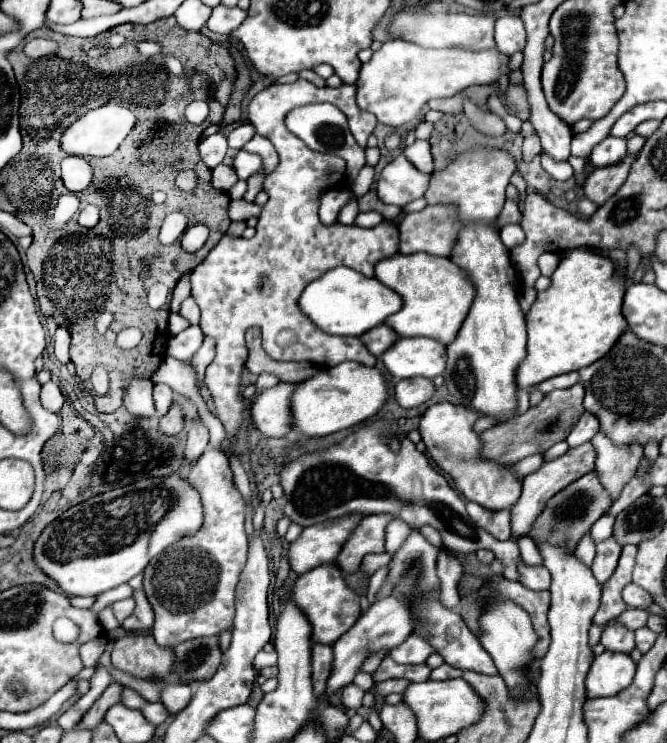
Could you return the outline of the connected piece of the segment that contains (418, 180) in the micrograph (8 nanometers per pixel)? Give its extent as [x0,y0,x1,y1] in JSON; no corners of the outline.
[377,155,429,207]

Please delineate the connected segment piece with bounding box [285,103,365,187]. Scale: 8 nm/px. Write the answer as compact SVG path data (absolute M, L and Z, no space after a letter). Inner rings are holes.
M311 103L311 105L297 107L285 117L285 123L287 123L287 129L291 133L295 133L299 139L303 139L307 143L307 147L311 147L313 151L343 157L347 161L347 187L353 185L361 167L365 167L365 151L355 143L349 127L347 127L347 117L335 105L331 105L331 103Z

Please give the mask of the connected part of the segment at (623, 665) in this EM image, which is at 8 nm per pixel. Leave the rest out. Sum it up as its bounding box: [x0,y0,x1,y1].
[585,653,635,699]

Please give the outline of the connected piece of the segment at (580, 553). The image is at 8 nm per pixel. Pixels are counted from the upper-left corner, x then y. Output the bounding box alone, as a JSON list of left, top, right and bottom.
[575,533,595,567]

